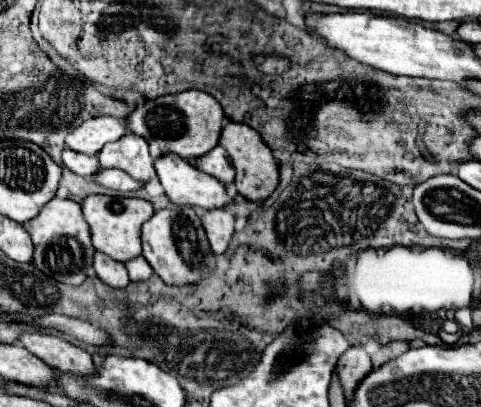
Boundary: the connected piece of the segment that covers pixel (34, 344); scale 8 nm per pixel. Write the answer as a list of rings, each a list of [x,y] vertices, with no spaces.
[[[23,331],[19,337],[19,343],[27,347],[27,351],[37,355],[41,361],[61,371],[71,371],[71,373],[81,373],[81,375],[95,371],[91,355],[63,341],[61,337],[47,335],[41,331]]]

